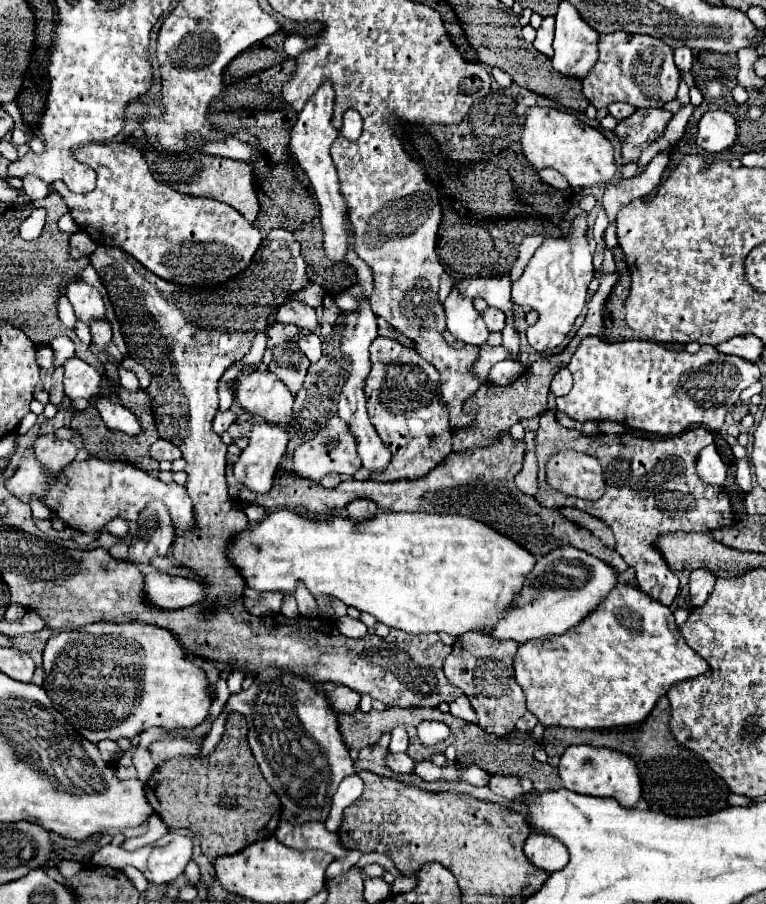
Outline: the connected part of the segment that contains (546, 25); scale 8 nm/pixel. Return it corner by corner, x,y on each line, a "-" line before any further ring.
553,16
543,18
541,26
537,28
537,38
535,38
535,42
533,42
533,46
535,46
541,54
545,54
545,56
549,56
549,58
551,58
551,54
553,54
553,46
551,46
551,42
553,42
553,28
555,28
555,18
553,18

